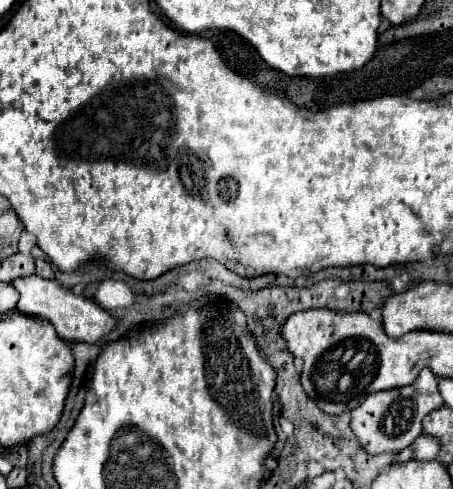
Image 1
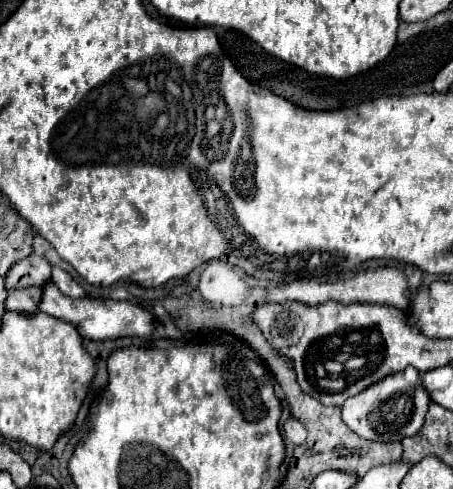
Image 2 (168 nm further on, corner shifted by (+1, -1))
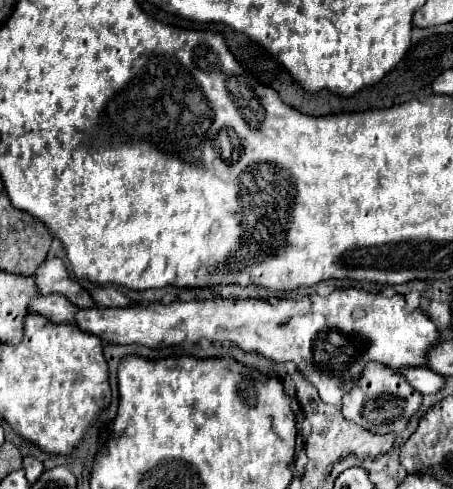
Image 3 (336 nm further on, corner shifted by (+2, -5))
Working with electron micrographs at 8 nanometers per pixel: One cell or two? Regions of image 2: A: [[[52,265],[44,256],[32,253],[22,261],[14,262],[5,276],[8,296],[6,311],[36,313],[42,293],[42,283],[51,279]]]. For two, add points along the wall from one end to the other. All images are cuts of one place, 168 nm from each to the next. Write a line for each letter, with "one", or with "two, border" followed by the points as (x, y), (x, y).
A: two, border (40, 288), (38, 286), (30, 286), (28, 288), (8, 289)

